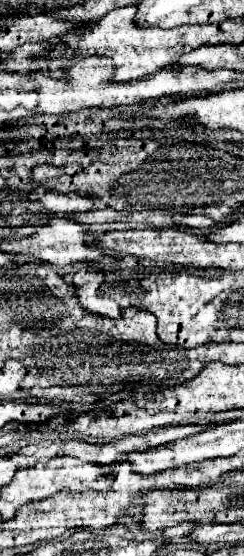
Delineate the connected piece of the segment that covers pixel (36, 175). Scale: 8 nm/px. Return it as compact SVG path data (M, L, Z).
M40 165L40 167L32 169L32 181L36 181L36 185L44 185L44 183L60 177L60 173L64 173L64 169L56 169L54 165Z

